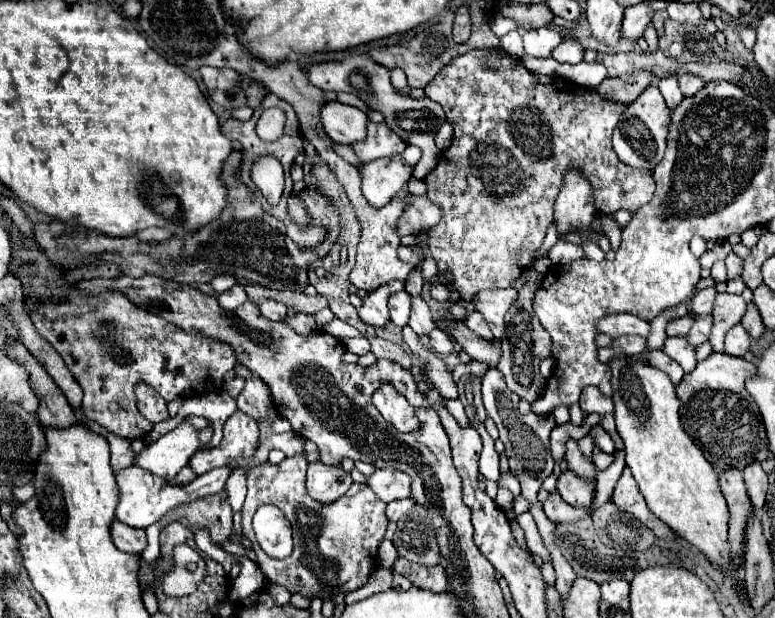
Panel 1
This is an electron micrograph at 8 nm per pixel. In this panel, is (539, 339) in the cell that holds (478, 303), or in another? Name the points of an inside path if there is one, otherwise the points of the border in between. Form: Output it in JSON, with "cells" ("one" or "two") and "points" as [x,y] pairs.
{"cells":"two","points":[[500,343],[505,331],[504,317],[506,316],[508,309],[517,301],[517,296],[519,296],[519,290]]}

